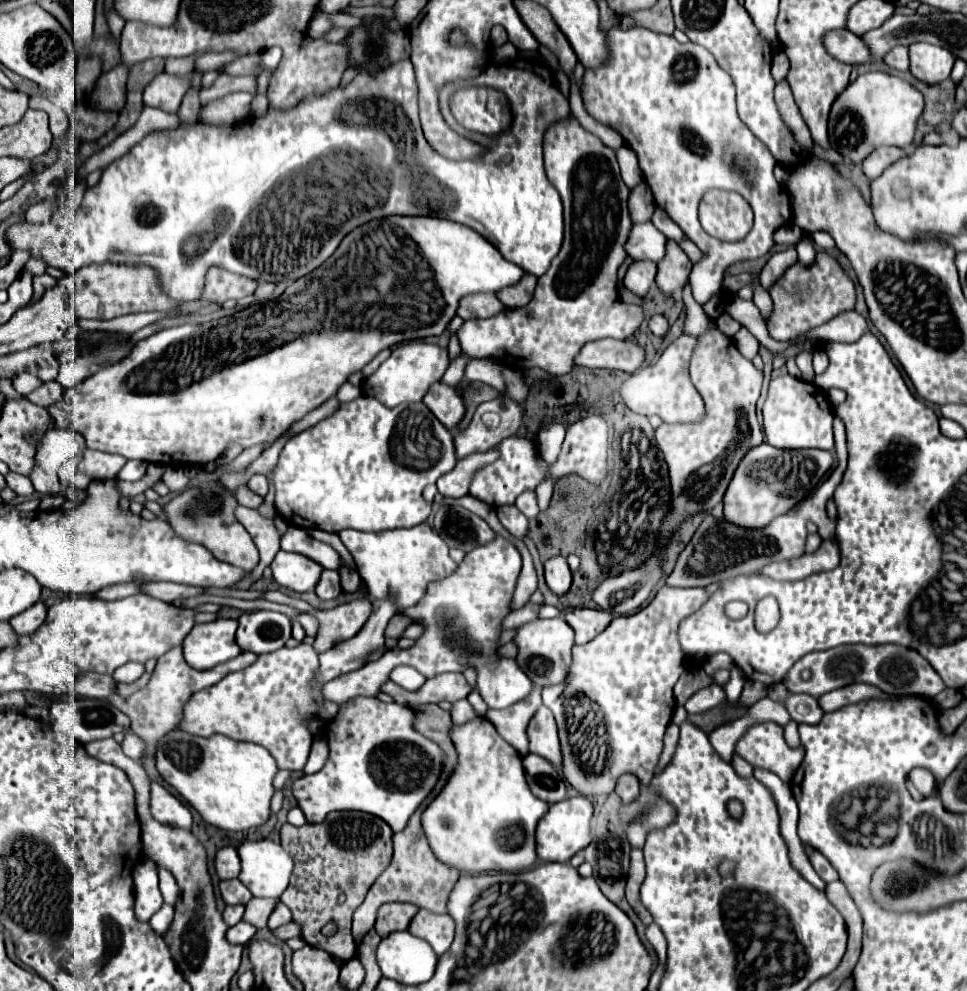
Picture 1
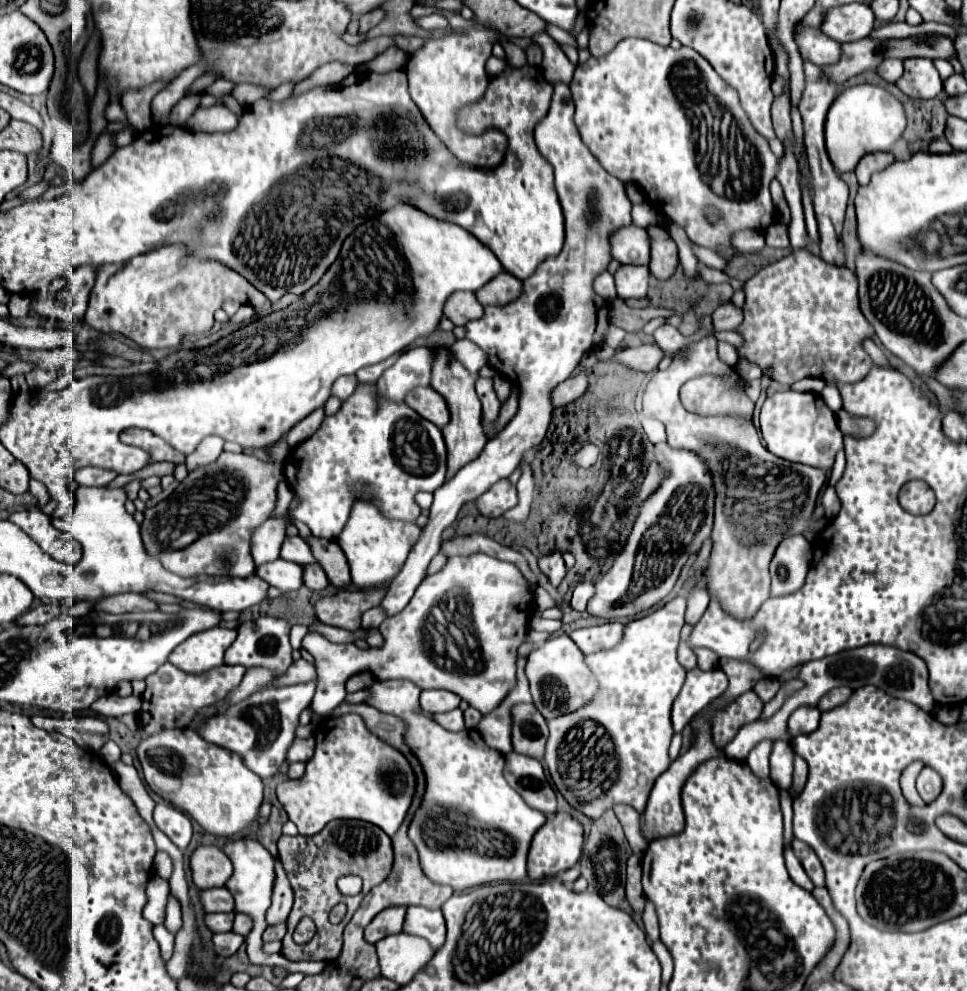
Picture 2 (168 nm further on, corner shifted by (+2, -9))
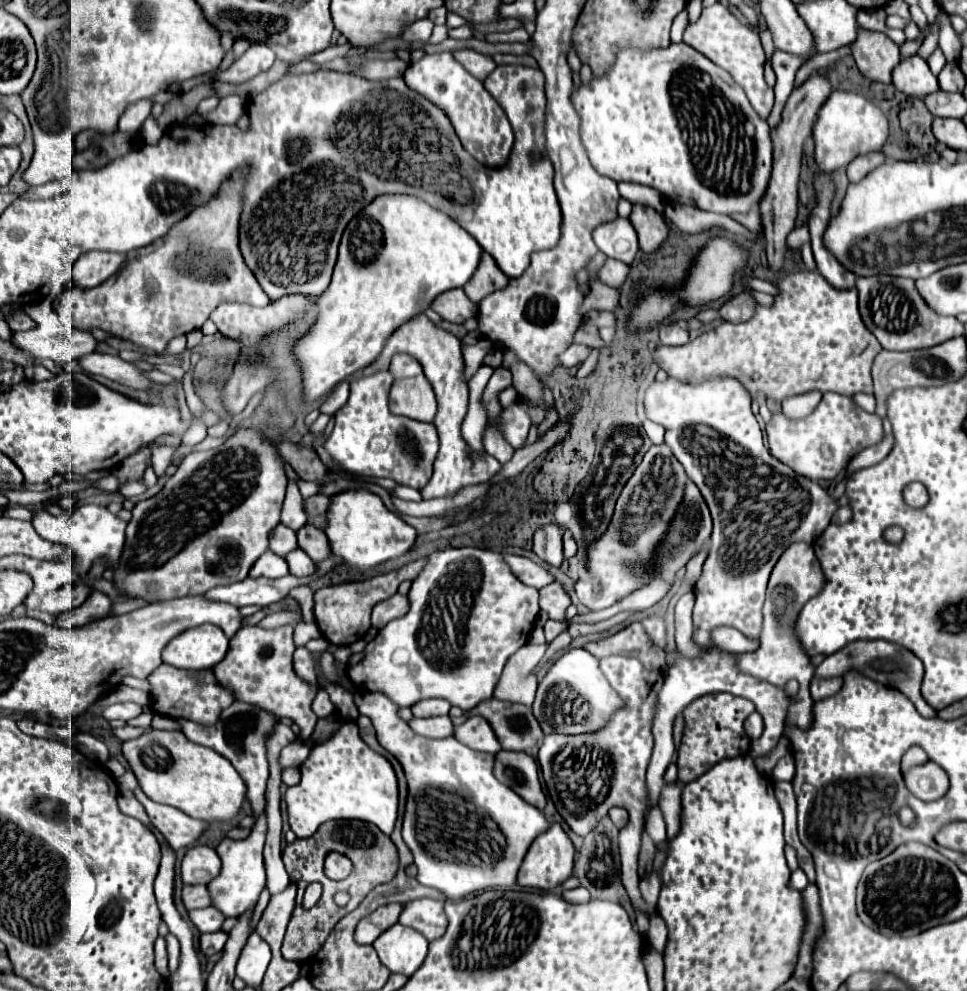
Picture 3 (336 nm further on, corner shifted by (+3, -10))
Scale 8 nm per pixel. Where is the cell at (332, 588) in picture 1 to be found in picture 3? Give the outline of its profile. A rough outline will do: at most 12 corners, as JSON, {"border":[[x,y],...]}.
{"border":[[304,550],[286,556],[290,574],[304,578],[316,572],[316,564]]}

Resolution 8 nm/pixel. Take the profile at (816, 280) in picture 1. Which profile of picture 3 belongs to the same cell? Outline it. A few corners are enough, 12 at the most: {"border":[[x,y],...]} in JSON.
{"border":[[778,274],[772,306],[684,346],[670,376],[752,398],[872,394],[882,346],[858,290]]}

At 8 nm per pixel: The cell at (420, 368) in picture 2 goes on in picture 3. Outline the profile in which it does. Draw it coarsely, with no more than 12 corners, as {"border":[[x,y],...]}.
{"border":[[396,354],[390,364],[394,380],[422,374],[422,366],[408,354]]}

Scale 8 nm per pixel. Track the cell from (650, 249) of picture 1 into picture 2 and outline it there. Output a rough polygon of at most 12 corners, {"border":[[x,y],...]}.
{"border":[[637,225],[609,237],[613,259],[649,265],[649,235]]}

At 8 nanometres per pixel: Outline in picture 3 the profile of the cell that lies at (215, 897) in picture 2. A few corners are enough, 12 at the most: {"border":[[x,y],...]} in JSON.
{"border":[[184,886],[188,910],[212,906],[206,886]]}

